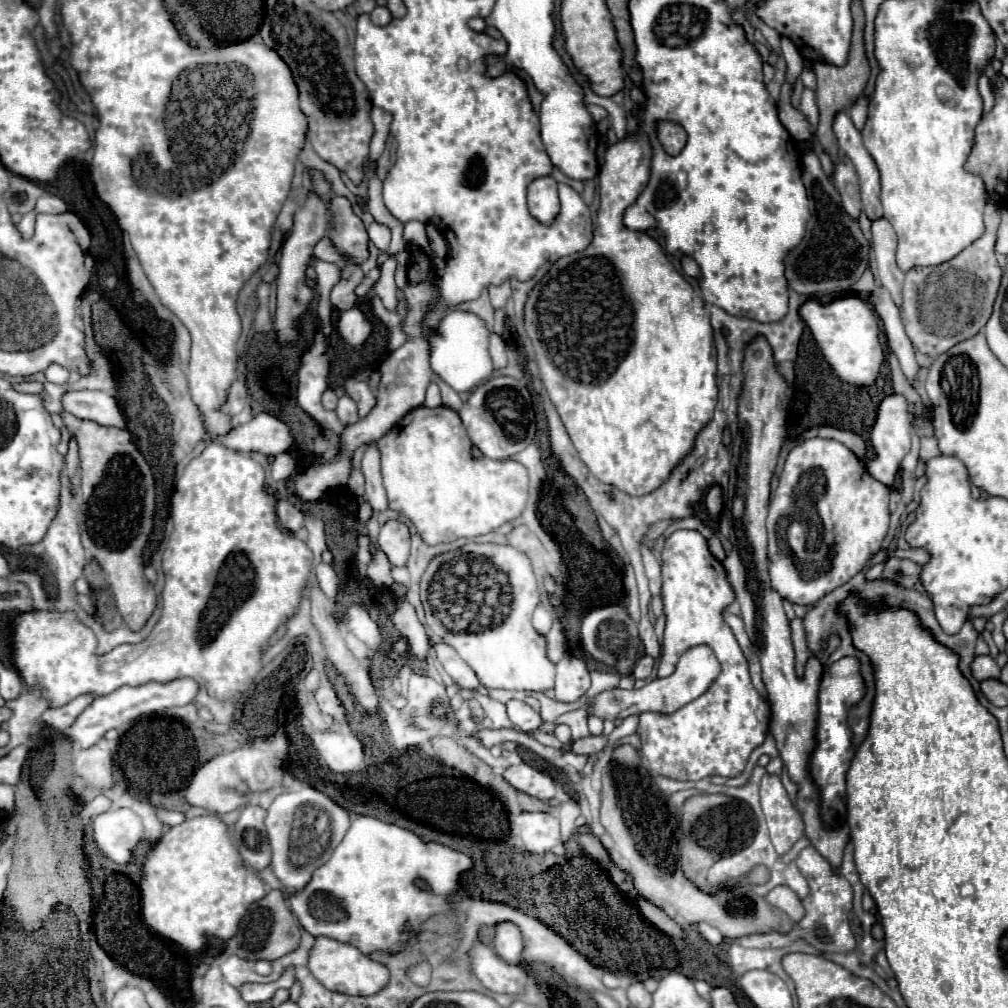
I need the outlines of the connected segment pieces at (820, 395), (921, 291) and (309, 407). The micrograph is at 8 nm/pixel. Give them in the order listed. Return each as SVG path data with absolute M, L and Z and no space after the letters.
M808 327L804 329L799 348L798 357L795 361L795 379L793 381L793 407L789 407L791 415L787 417L787 437L789 439L797 439L803 431L811 429L811 427L819 427L819 425L829 425L835 429L845 429L845 431L853 431L857 435L863 437L863 441L867 443L867 457L863 463L871 461L875 457L875 451L869 443L869 431L871 425L875 423L875 415L877 415L877 407L879 401L887 395L891 395L891 373L887 363L881 367L881 375L877 379L875 385L871 387L853 387L853 385L845 385L835 373L833 369L829 369L827 361L821 357L821 351L817 349L815 341Z
M989 225L981 239L951 261L907 271L901 319L907 337L921 353L945 353L945 349L979 333L991 317L991 307L1001 283L1001 267L995 257L995 227L997 225Z
M317 333L315 343L303 355L299 367L299 385L297 385L297 403L299 407L309 413L323 429L341 431L341 423L337 415L323 409L321 395L327 389L327 373L329 373L329 359L327 359L327 345L321 333Z

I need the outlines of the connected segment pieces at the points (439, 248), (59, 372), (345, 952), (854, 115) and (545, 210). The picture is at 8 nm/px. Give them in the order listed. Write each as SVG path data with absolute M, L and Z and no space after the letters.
M427 225L427 239L429 239L429 249L433 251L433 255L439 259L445 259L447 257L447 241L435 229L435 225Z
M53 363L53 365L49 365L49 367L45 369L45 377L47 377L47 381L51 381L51 383L65 385L65 383L69 381L69 371L67 371L65 367Z
M319 937L315 941L315 947L309 957L309 971L329 991L343 993L343 995L375 995L389 983L389 969L383 963L373 961L353 945L327 937Z
M861 97L861 99L859 99L853 107L849 107L845 113L851 117L853 125L861 131L863 125L865 125L865 119L867 119L867 101Z
M553 177L535 179L527 191L529 211L541 223L549 225L553 217L559 213L559 197L557 197L557 181Z

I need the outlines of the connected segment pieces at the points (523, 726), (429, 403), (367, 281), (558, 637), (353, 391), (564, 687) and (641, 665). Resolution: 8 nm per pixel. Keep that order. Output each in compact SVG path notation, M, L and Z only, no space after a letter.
M511 699L511 701L505 703L505 707L507 707L507 717L521 731L531 733L531 731L541 727L541 715L537 711L533 711L527 703L523 703L519 699Z
M429 383L427 387L427 397L425 397L425 407L439 407L441 405L441 395L439 395L439 387L437 383Z
M381 267L371 269L371 271L361 279L361 283L355 287L355 295L357 295L357 297L363 297L363 295L371 289L371 285L379 279L379 273L381 273Z
M555 621L555 625L551 627L551 631L545 635L547 637L547 649L549 649L549 657L551 661L559 661L565 655L565 635L563 635L563 625L559 621Z
M347 377L343 383L343 389L345 389L345 395L357 403L359 415L365 417L365 413L369 413L369 409L373 407L373 401L375 401L375 393L371 391L371 387L365 381Z
M563 657L557 663L555 699L563 703L577 701L589 689L591 679L585 663L579 657Z
M643 655L643 657L637 661L637 665L635 665L633 677L635 677L635 679L647 679L647 677L651 675L653 665L655 665L655 659L649 657L649 655Z

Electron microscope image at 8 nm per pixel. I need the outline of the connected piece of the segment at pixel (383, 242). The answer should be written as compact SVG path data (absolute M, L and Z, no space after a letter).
M371 225L371 227L377 227L375 231L367 231L369 233L369 241L377 247L377 249L381 249L381 251L387 251L387 247L389 247L389 239L391 239L391 233L389 233L389 229L387 227L381 227L381 225Z

